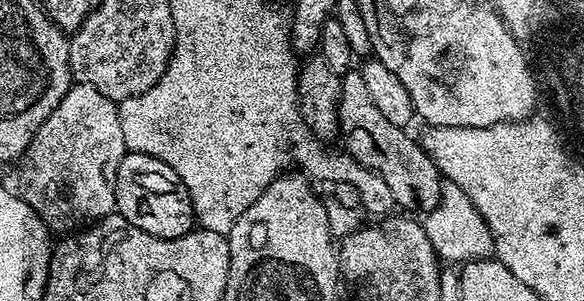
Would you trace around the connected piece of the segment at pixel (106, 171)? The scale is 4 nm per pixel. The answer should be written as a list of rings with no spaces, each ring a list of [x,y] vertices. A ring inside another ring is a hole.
[[[73,83],[24,152],[19,195],[39,214],[49,233],[71,233],[85,222],[113,215],[118,162],[125,151],[117,101],[98,94],[94,86]]]

